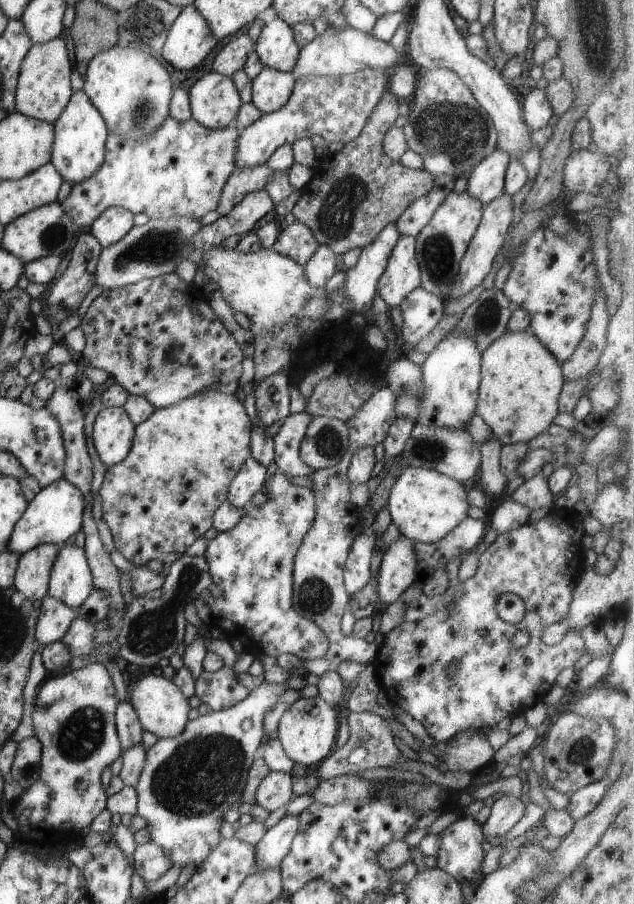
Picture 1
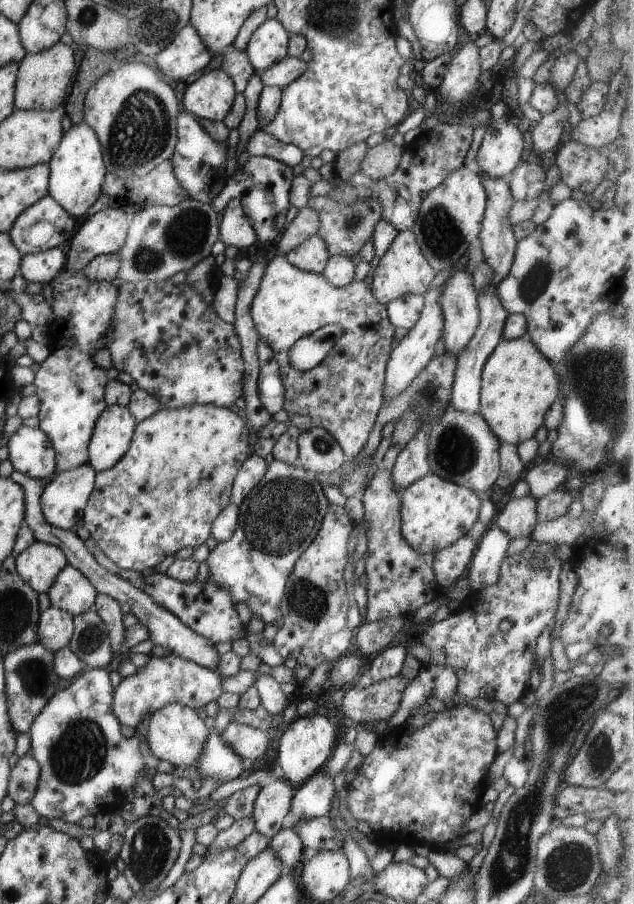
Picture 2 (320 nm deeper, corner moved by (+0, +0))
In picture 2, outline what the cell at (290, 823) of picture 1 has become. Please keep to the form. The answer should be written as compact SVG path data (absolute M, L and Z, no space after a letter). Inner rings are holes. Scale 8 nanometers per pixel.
M322 769L315 772L295 790L281 826L295 830L297 822L329 815L333 791L333 780L325 776Z

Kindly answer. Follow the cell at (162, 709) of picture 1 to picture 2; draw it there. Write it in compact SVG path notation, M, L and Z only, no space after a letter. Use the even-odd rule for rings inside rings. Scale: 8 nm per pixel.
M169 702L147 716L146 725L145 741L149 752L155 759L165 760L165 762L173 764L175 768L179 764L185 764L185 766L195 764L208 732L203 719L198 718L195 709L183 706L179 702Z

